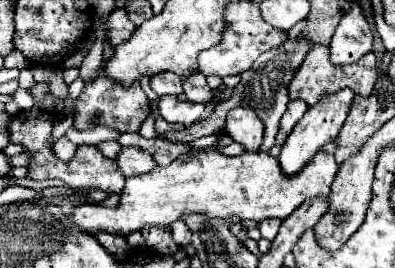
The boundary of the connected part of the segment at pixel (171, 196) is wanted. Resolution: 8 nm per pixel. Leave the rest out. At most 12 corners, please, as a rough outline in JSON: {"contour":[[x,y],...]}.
{"contour":[[190,150],[126,178],[120,204],[46,206],[66,230],[126,238],[190,214],[286,218],[328,196],[318,152],[288,178],[264,152]]}

